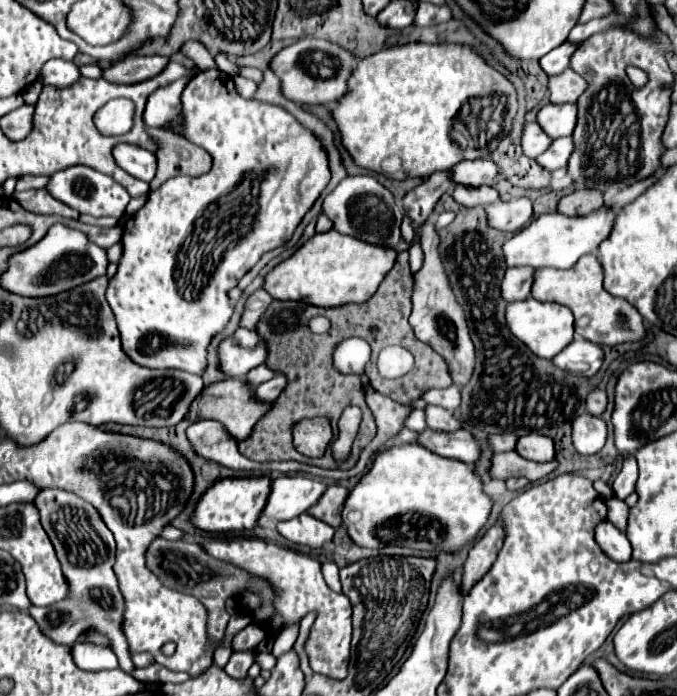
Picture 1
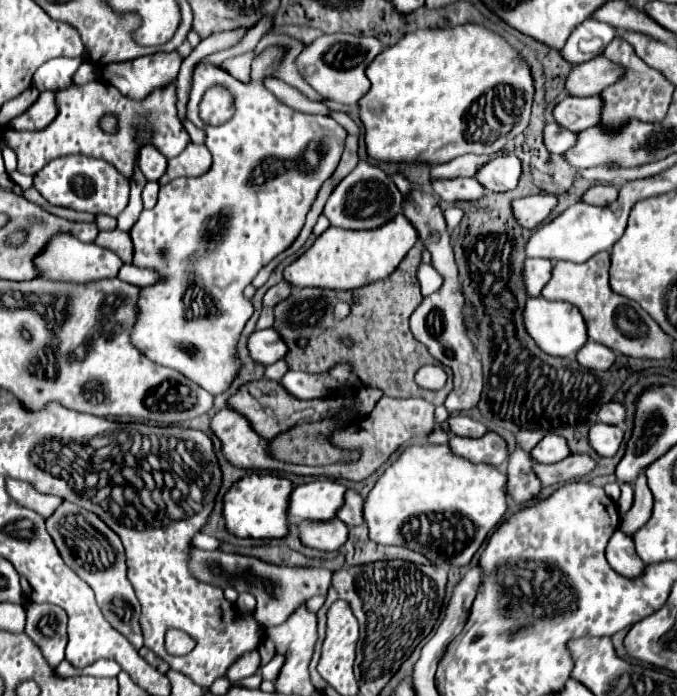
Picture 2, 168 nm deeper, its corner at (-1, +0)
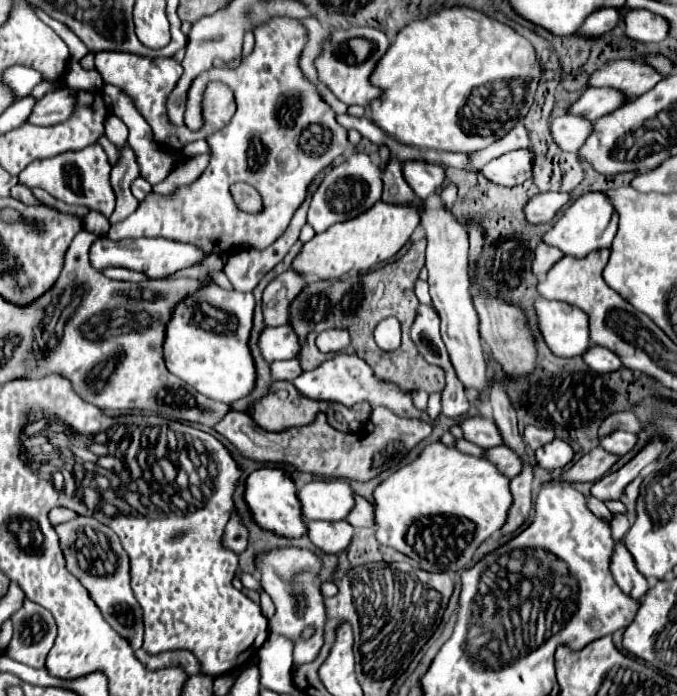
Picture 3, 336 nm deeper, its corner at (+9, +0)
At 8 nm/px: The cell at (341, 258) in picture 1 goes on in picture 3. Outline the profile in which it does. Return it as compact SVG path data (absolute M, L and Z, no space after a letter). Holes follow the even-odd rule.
M377 202L365 214L349 222L333 224L329 230L315 234L315 238L303 244L301 252L295 256L291 270L297 270L297 274L301 276L315 274L321 280L339 280L351 270L371 270L379 262L393 258L407 244L419 222L419 212L413 206L393 206Z

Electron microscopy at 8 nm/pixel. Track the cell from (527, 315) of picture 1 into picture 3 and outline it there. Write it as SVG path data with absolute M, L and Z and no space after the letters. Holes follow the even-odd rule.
M537 298L535 314L539 332L555 356L573 358L589 348L589 320L577 306Z

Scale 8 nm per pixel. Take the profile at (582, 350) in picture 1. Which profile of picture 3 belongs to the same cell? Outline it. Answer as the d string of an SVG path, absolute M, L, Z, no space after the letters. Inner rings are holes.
M591 346L583 354L583 362L597 372L615 372L617 368L621 368L621 360L617 358L617 354L613 354L609 348L603 346Z

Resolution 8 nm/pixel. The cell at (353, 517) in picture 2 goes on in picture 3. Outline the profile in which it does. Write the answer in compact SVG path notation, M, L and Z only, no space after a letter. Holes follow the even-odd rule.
M355 494L355 506L345 518L353 528L363 528L363 526L373 526L373 506L363 498Z

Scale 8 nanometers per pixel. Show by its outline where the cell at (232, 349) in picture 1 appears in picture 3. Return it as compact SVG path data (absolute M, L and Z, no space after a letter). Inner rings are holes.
M277 326L277 328L265 328L259 334L259 350L267 362L275 360L289 360L295 358L299 352L297 336L293 328L289 326Z

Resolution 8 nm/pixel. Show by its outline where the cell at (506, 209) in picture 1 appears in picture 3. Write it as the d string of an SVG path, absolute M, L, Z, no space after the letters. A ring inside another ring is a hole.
M547 192L547 194L537 194L525 204L525 220L529 224L545 224L551 222L557 210L569 200L569 194L561 192Z

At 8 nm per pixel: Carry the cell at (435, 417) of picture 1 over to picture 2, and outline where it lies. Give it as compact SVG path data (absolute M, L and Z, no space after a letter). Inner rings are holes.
M455 416L449 418L449 428L457 434L457 436L465 436L465 438L481 438L487 432L491 432L485 424L471 420L469 416Z

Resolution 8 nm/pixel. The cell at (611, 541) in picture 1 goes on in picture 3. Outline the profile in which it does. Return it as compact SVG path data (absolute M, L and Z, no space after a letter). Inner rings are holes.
M615 542L613 554L611 554L611 574L615 578L615 582L619 584L619 588L633 596L633 598L643 598L645 592L649 590L645 576L639 574L633 556L629 554L627 546L623 542Z

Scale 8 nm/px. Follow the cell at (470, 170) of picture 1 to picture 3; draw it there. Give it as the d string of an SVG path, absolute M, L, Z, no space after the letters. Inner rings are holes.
M513 150L489 162L481 172L489 182L501 186L517 186L531 178L533 154L529 150Z

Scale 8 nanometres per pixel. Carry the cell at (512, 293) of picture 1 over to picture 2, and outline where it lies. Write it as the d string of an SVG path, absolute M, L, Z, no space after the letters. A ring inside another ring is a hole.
M527 258L525 262L525 286L529 296L539 296L543 286L549 282L553 262L547 258Z

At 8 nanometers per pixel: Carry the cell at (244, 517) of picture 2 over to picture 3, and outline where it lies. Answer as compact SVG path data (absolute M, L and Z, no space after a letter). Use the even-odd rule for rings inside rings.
M261 468L253 474L247 476L245 480L245 504L255 520L255 524L263 530L269 530L277 536L285 536L285 538L299 538L305 534L305 524L301 518L301 502L297 500L297 492L295 492L295 484L289 478L289 474L285 474L279 468Z

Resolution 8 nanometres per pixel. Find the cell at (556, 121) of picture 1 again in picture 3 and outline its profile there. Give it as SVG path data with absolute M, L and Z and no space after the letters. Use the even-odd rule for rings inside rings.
M587 88L573 106L569 106L569 114L579 114L581 118L597 120L599 116L605 116L623 104L623 94L619 90L611 88Z

